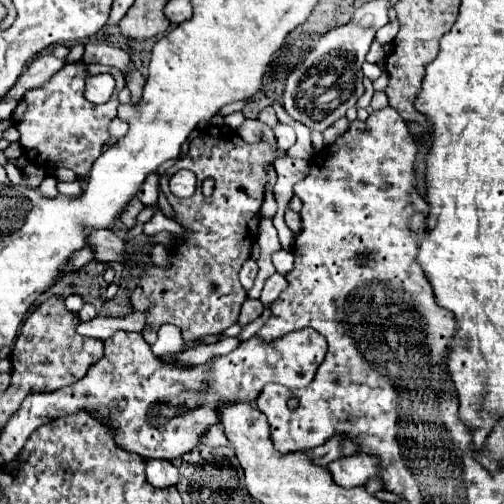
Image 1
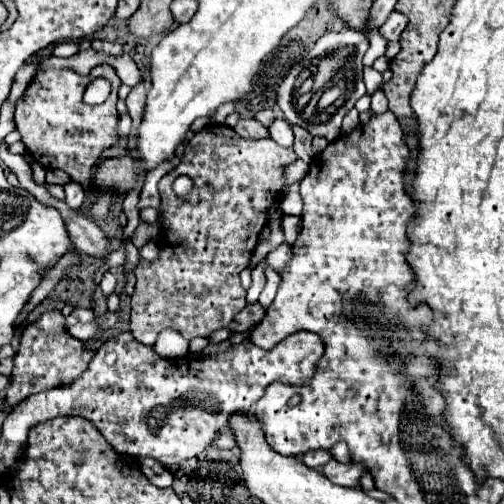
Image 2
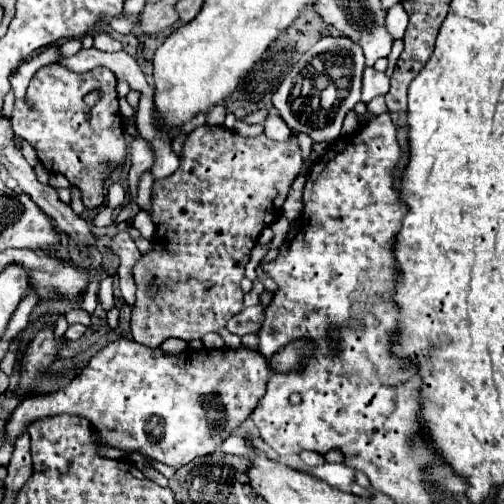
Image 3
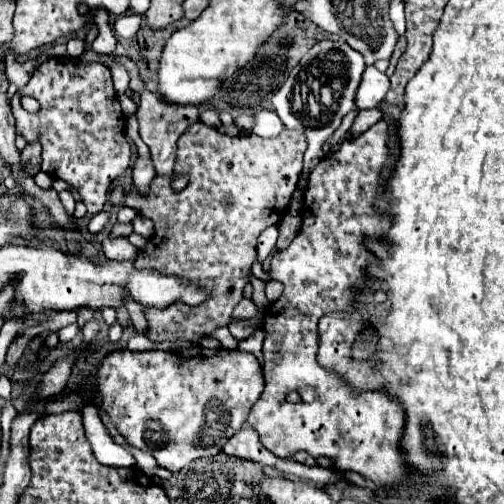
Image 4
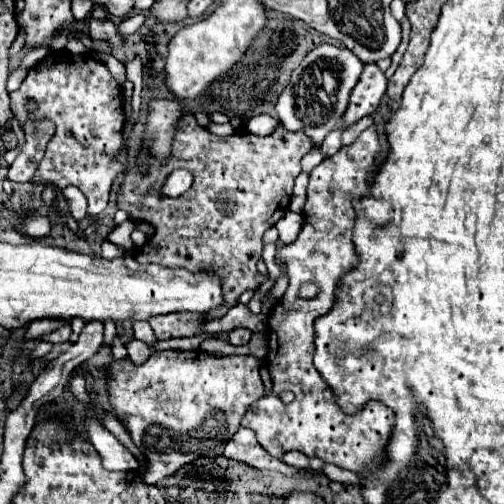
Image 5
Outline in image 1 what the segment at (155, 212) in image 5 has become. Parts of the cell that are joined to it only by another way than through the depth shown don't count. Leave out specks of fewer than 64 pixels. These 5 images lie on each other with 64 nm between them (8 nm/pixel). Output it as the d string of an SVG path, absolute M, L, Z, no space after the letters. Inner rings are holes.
M208 126L190 142L186 158L162 174L160 186L176 212L174 220L192 234L178 242L172 268L146 268L138 288L130 296L136 310L150 310L148 324L142 332L148 344L156 342L156 332L164 322L176 324L182 330L184 344L192 344L208 334L220 334L238 322L240 304L246 298L246 290L238 282L238 272L250 258L250 252L238 252L238 248L242 248L244 242L256 240L258 214L268 184L264 166L272 160L274 152L266 142L248 144L234 130L224 132L224 126ZM180 168L192 170L198 178L198 188L190 198L176 198L168 190L170 176ZM204 178L216 180L214 194L208 200L200 194Z

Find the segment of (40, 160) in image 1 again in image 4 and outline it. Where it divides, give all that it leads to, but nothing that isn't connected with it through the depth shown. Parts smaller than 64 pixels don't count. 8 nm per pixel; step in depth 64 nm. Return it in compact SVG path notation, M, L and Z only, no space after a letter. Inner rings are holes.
M68 58L48 60L36 68L30 82L20 92L16 92L10 104L16 118L16 132L28 142L42 144L42 170L52 178L64 178L70 186L74 186L80 192L88 214L98 214L104 210L110 182L124 174L124 170L130 166L130 144L126 142L124 134L124 114L112 86L110 70L102 64L72 64ZM20 96L36 98L40 102L40 110L36 114L26 112L20 104Z

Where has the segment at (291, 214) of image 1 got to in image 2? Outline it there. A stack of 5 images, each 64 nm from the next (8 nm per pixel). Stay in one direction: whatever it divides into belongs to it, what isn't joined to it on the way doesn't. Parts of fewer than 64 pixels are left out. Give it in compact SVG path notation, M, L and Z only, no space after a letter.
M283 215L282 227L284 231L285 241L290 245L294 244L301 229L301 217L293 215Z

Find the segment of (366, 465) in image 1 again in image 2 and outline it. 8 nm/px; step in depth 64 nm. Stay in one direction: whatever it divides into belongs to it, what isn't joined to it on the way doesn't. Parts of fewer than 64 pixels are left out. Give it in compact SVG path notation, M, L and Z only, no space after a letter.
M330 460L324 464L322 472L338 486L360 486L360 476L366 472L366 466L360 462L342 464L338 460Z

